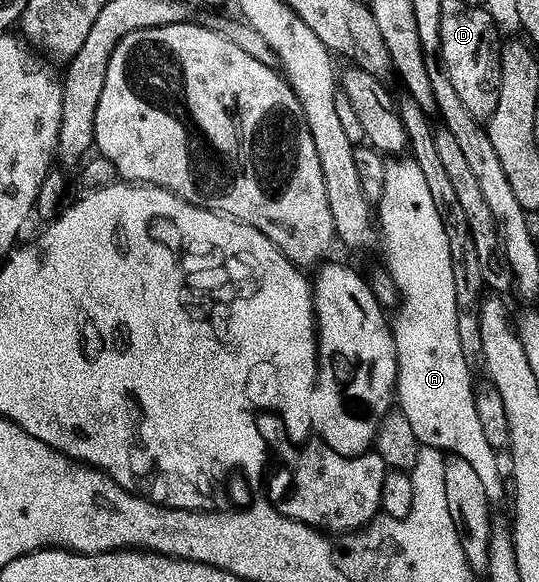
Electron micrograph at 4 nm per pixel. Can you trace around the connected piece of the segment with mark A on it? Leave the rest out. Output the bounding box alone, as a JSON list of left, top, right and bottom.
[377,159,505,503]

